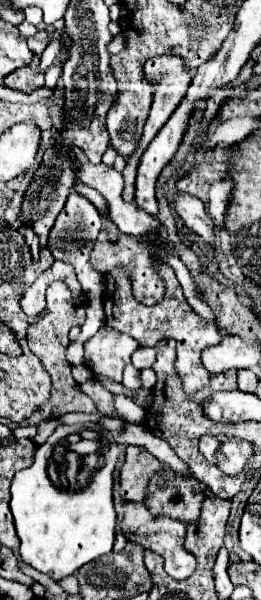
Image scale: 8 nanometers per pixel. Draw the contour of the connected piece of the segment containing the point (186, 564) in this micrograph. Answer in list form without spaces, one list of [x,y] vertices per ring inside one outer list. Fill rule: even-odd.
[[[125,503],[125,515],[123,515],[123,523],[121,523],[121,531],[123,535],[133,541],[143,545],[145,549],[151,549],[155,553],[159,553],[165,559],[165,571],[177,579],[177,581],[185,581],[191,577],[191,573],[195,571],[195,557],[191,557],[191,553],[187,553],[183,549],[183,537],[185,537],[185,523],[175,521],[171,517],[159,515],[153,517],[149,513],[149,509],[143,503]]]

